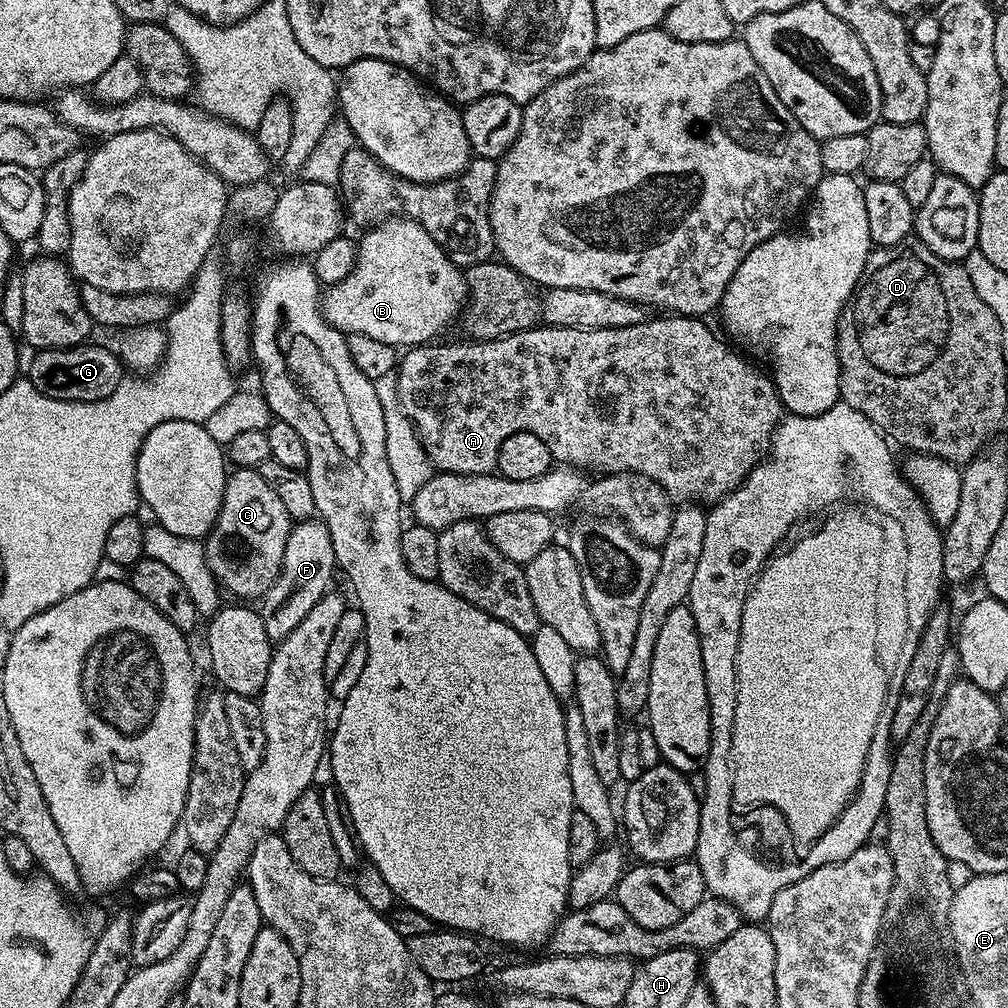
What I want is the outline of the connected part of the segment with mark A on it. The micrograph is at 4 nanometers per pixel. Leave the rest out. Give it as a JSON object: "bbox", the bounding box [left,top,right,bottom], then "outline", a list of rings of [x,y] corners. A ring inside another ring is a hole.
{"bbox":[396,314,782,506],"outline":[[[679,314],[663,316],[665,317],[662,320],[649,319],[638,326],[620,326],[614,330],[566,330],[537,326],[497,340],[468,340],[463,342],[464,344],[440,344],[444,342],[422,344],[407,349],[399,357],[396,393],[402,410],[416,427],[418,438],[433,469],[456,472],[460,476],[487,476],[495,473],[498,450],[502,450],[502,442],[506,442],[510,434],[529,432],[538,434],[538,438],[543,440],[555,442],[558,445],[559,455],[561,452],[564,456],[584,456],[583,467],[593,468],[596,474],[645,476],[658,482],[658,486],[662,486],[662,490],[666,490],[666,494],[674,502],[679,502],[681,505],[711,506],[732,493],[768,455],[768,449],[772,446],[772,433],[782,420],[782,405],[771,379],[765,373],[763,376],[756,369],[748,368],[746,361],[716,340],[715,334],[704,325],[703,319]]]}

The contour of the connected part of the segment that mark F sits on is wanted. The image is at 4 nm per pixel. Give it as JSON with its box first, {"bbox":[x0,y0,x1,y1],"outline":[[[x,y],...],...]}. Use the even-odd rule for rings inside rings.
{"bbox":[258,518,336,642],"outline":[[[313,518],[293,523],[286,538],[286,554],[282,554],[280,576],[262,597],[258,608],[262,626],[266,626],[266,634],[273,642],[285,640],[290,630],[294,630],[294,626],[298,626],[298,622],[310,614],[314,602],[321,600],[325,592],[333,587],[332,572],[336,571],[334,542],[330,542],[330,530],[323,520]]]}

